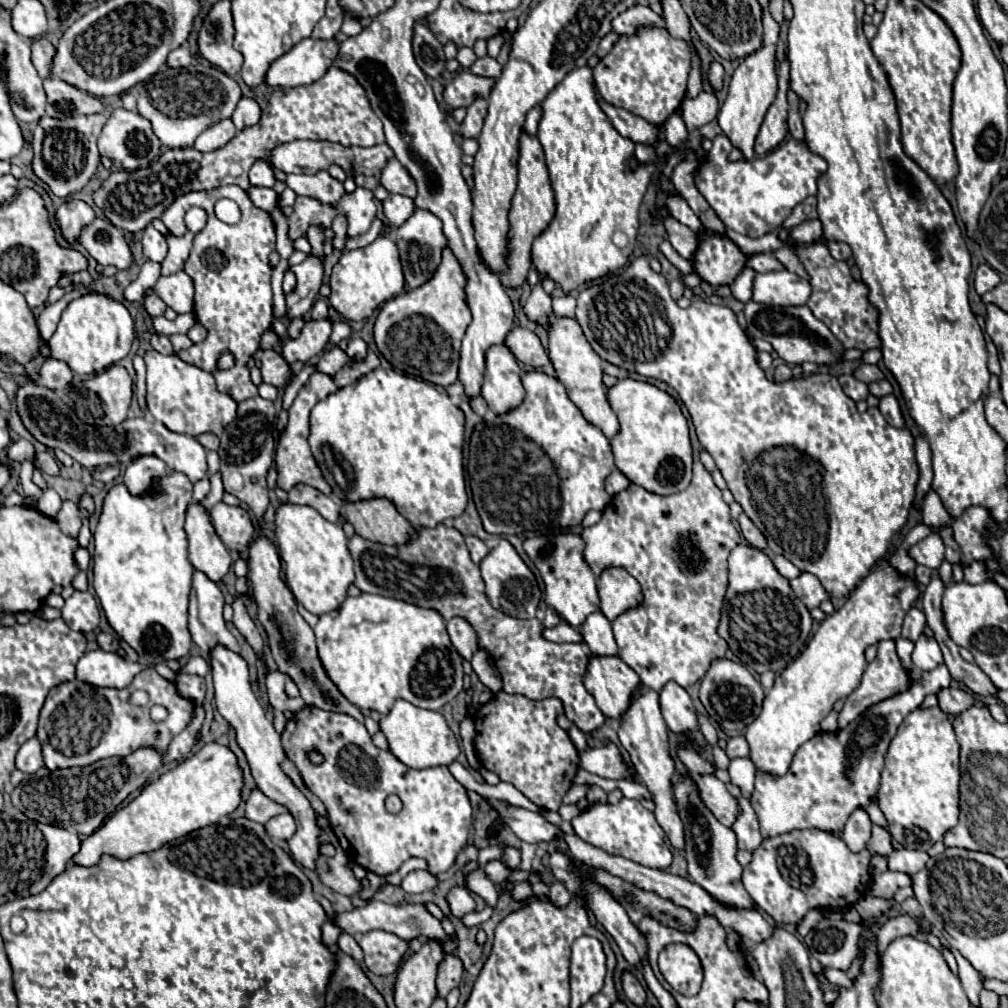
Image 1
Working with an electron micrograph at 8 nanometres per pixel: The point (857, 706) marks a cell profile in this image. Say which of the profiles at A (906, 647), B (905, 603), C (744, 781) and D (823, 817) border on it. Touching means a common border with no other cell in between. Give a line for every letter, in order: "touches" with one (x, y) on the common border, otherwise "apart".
A: touches (899, 658)
B: touches (858, 684)
C: apart
D: touches (878, 701)

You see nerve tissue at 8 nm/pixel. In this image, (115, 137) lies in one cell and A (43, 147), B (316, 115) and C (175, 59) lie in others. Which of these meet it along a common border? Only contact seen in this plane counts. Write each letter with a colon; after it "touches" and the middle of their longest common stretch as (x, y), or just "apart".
A: touches (99, 135)
B: touches (154, 160)
C: apart

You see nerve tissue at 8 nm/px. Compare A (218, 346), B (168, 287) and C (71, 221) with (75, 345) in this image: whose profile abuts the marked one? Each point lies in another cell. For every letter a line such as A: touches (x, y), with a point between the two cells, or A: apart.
A: apart
B: apart
C: apart

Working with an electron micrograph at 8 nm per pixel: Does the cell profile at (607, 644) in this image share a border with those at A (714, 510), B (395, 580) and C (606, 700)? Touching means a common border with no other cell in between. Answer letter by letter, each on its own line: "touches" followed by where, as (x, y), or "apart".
A: touches (614, 637)
B: touches (587, 646)
C: touches (603, 655)

